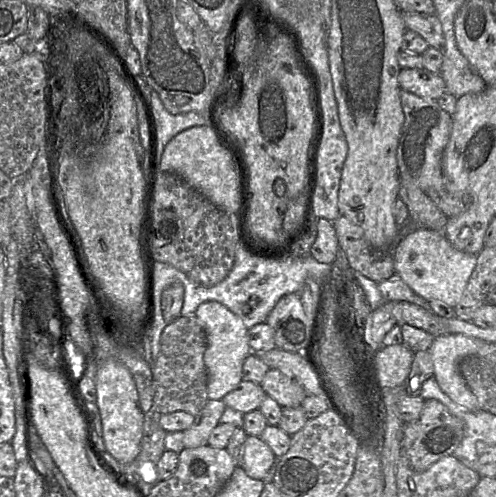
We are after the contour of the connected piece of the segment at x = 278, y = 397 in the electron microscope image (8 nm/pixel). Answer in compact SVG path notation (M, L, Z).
M269 369L259 385L281 407L298 408L308 396L297 382L276 369Z

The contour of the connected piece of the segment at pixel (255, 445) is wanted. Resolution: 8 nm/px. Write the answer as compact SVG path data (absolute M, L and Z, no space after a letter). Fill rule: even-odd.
M247 436L239 466L249 477L263 481L270 479L276 460L275 454L260 437Z

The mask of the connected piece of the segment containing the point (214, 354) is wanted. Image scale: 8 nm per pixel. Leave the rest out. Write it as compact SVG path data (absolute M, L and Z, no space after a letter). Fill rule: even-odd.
M217 301L201 303L195 315L206 335L204 364L207 371L207 395L209 400L221 400L242 381L244 360L252 353L248 329L239 316Z

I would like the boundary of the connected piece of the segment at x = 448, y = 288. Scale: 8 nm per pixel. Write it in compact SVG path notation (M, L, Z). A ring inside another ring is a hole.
M420 228L399 239L394 249L396 274L426 301L440 300L455 307L468 287L477 255L456 249L443 232Z

